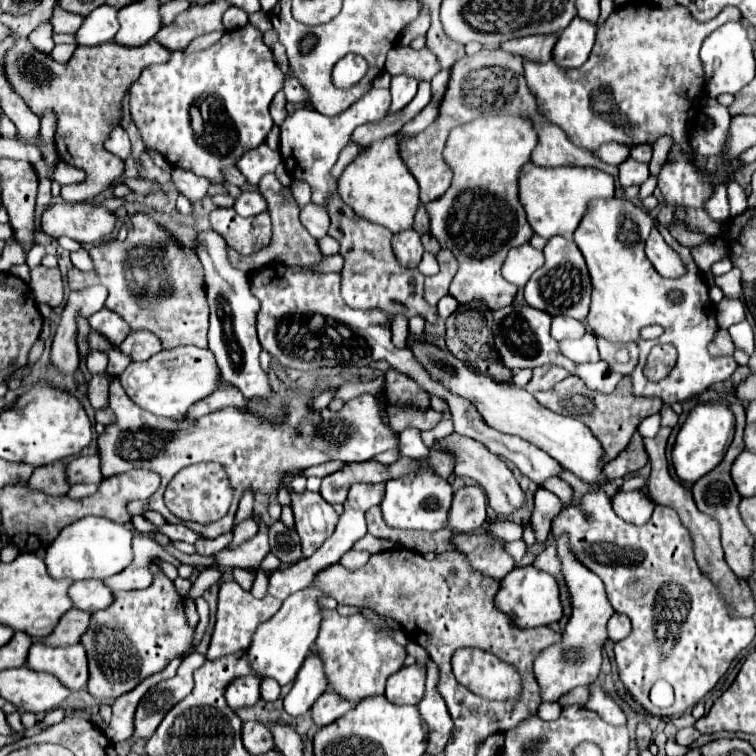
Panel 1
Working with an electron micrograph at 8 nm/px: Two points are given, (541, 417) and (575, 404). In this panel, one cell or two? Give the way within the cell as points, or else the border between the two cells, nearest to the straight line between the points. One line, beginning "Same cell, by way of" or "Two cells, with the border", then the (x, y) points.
Two cells, with the border (534, 395), (534, 398), (544, 408), (548, 408), (548, 410), (562, 416), (570, 416), (570, 418), (581, 420), (599, 440), (603, 452)

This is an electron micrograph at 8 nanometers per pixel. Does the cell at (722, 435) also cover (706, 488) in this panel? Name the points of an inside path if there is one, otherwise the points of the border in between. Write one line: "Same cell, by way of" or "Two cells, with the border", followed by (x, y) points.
Two cells, with the border (690, 485), (694, 485), (699, 479), (702, 479), (702, 476), (713, 471), (714, 468), (718, 467), (718, 464), (722, 463), (734, 439), (735, 420)

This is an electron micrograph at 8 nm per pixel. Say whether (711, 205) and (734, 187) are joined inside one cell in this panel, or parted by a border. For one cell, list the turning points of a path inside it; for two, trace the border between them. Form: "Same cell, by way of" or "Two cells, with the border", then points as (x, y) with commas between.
Two cells, with the border (727, 186), (727, 197), (731, 217)

